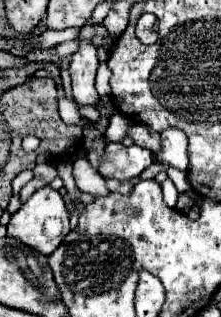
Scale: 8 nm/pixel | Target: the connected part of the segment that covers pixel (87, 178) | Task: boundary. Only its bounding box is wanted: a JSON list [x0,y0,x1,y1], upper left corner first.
[73,156,107,194]

